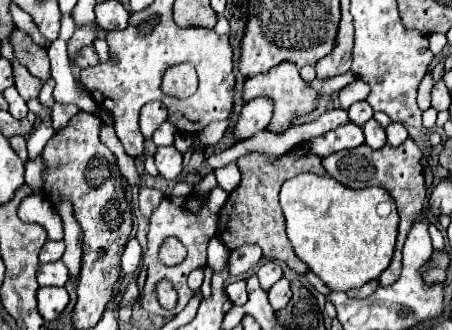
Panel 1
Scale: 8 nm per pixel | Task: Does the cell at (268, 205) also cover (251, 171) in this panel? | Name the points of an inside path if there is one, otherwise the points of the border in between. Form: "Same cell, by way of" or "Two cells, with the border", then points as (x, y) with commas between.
Same cell, by way of (256, 201)

